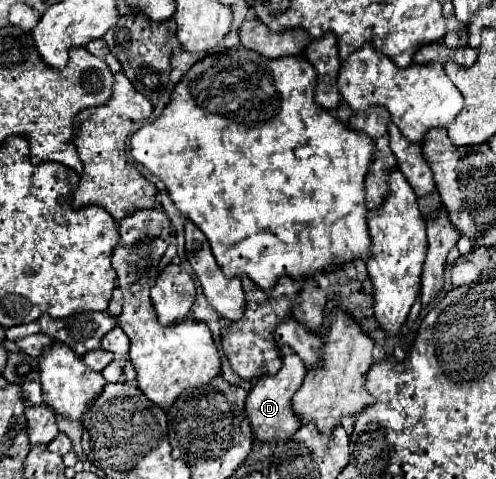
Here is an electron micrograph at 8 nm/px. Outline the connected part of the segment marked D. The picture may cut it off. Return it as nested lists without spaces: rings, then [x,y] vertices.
[[[282,348],[282,358],[284,358],[284,364],[278,370],[278,374],[258,378],[258,382],[250,390],[250,394],[246,398],[246,406],[244,406],[246,418],[250,420],[250,426],[252,426],[252,436],[254,436],[254,440],[258,440],[262,444],[286,440],[286,436],[292,436],[300,428],[298,420],[294,420],[294,412],[290,412],[290,400],[296,394],[296,390],[302,386],[306,368],[302,366],[302,360],[298,356],[294,356],[294,352],[290,352],[290,348]]]

